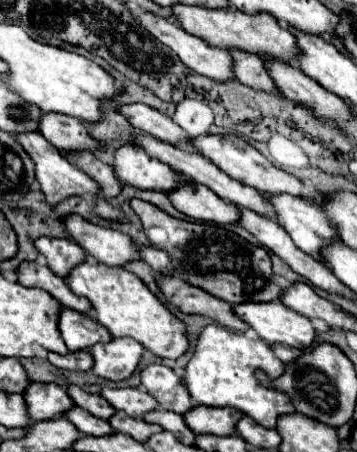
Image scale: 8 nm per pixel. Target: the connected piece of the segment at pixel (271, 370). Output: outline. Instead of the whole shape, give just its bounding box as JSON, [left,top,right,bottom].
[183,324,295,428]

